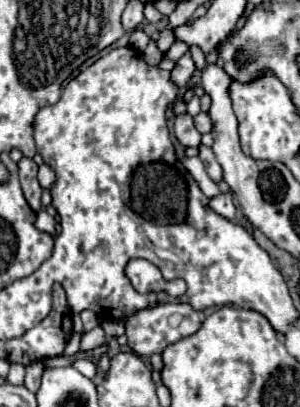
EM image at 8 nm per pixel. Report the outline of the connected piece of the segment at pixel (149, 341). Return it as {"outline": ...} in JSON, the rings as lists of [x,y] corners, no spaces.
{"outline":[[[155,303],[151,307],[139,309],[125,317],[125,327],[127,327],[127,339],[129,347],[137,355],[151,355],[151,353],[161,353],[167,345],[193,335],[201,327],[201,313],[195,311],[189,303]]]}

